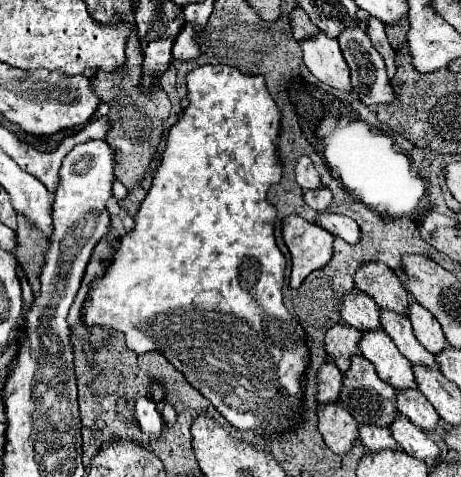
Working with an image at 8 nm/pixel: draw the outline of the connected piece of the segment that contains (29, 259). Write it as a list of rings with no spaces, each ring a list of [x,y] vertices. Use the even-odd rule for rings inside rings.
[[[17,216],[17,240],[19,240],[19,250],[17,250],[17,262],[27,270],[27,280],[33,288],[35,294],[41,290],[41,270],[45,264],[45,254],[49,250],[49,242],[43,238],[43,234],[35,228],[29,226],[29,222],[23,216]]]

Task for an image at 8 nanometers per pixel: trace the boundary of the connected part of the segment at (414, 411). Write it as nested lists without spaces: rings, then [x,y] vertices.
[[[399,390],[397,392],[399,412],[407,416],[421,430],[435,430],[439,424],[439,416],[435,414],[429,400],[419,390]]]

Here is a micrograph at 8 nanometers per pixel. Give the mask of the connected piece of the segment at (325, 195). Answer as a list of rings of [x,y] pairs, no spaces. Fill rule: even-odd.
[[[321,186],[321,188],[317,188],[317,190],[305,192],[303,198],[305,198],[305,202],[307,202],[313,210],[317,210],[317,212],[325,212],[325,210],[333,204],[333,194],[331,194],[325,186]]]

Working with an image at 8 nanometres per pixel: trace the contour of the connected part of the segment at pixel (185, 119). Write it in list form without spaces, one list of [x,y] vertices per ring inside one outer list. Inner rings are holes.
[[[205,64],[189,72],[187,76],[187,98],[189,106],[185,108],[183,116],[177,124],[171,126],[167,148],[163,152],[161,166],[153,174],[153,186],[143,200],[137,216],[135,216],[135,228],[125,234],[119,242],[119,248],[113,256],[113,264],[105,272],[105,276],[99,280],[99,284],[89,292],[89,304],[83,308],[83,320],[87,326],[99,324],[109,330],[119,330],[125,334],[127,348],[145,354],[145,352],[161,352],[169,362],[179,368],[179,372],[187,378],[187,382],[197,388],[223,416],[225,420],[237,428],[237,430],[253,430],[261,438],[271,436],[283,436],[285,434],[285,416],[293,426],[299,426],[303,422],[305,412],[305,376],[309,368],[309,346],[307,336],[301,326],[293,320],[293,316],[287,312],[283,304],[283,282],[285,282],[285,256],[277,248],[275,242],[275,220],[277,220],[277,208],[267,200],[267,190],[281,182],[283,164],[277,156],[275,140],[281,130],[281,110],[277,102],[271,98],[265,78],[263,76],[247,76],[241,70],[227,66],[227,64]]]

